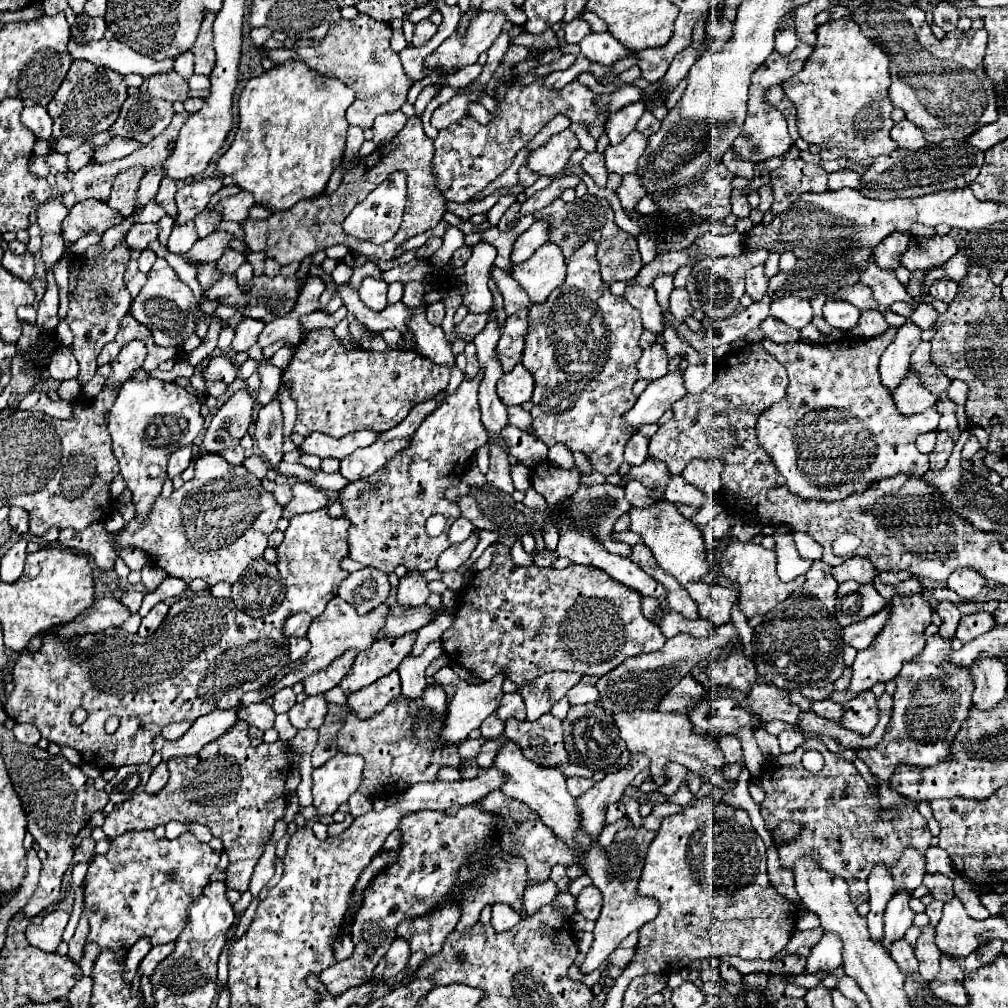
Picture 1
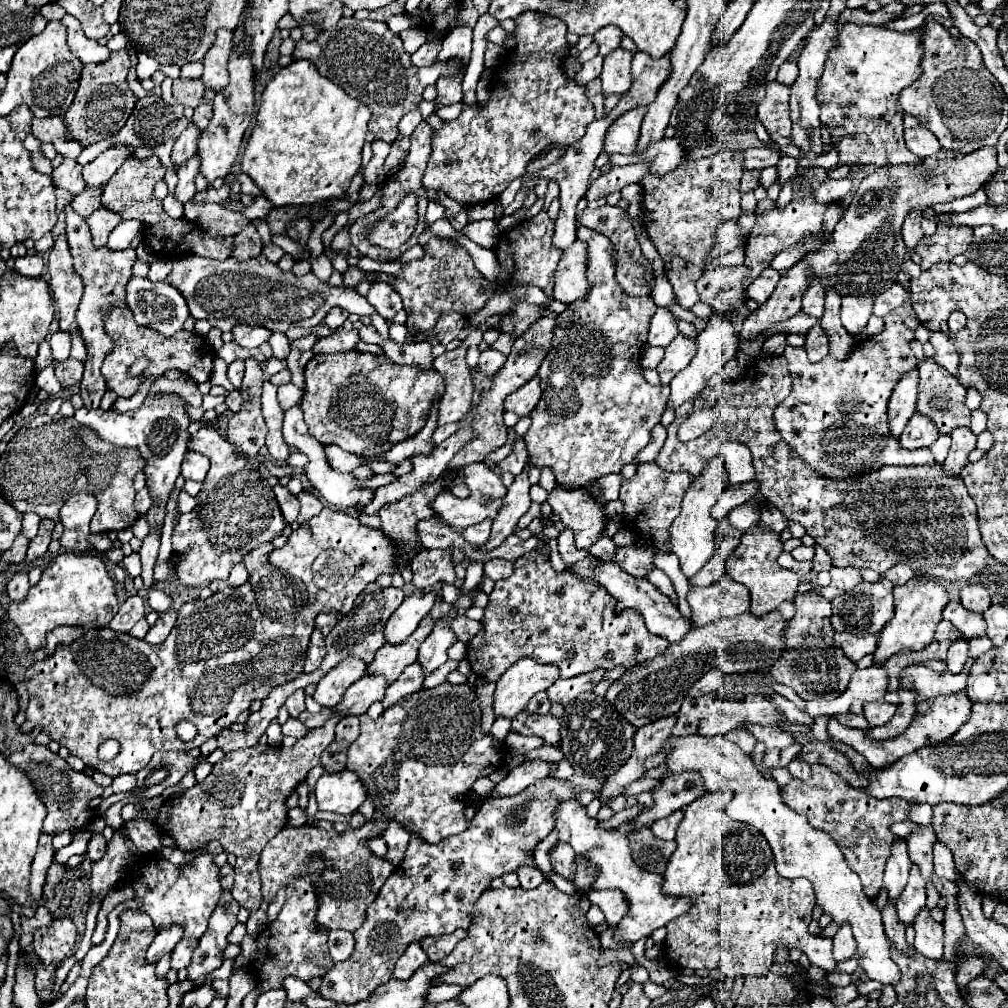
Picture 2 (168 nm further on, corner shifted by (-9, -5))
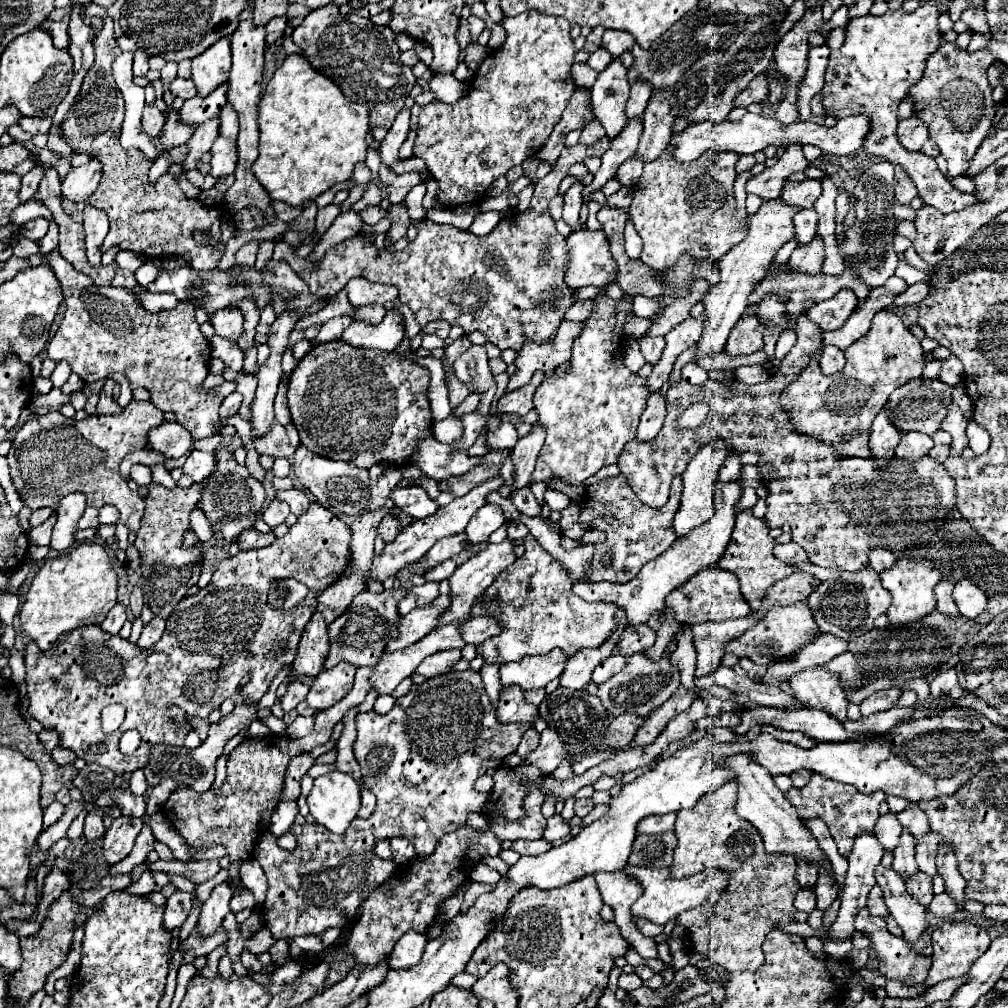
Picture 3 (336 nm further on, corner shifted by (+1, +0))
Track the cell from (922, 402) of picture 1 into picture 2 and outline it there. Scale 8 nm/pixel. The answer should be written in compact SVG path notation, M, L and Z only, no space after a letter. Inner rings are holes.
M914 413L910 421L906 423L906 429L900 437L900 445L906 449L918 449L928 447L938 439L938 429L930 417L922 417L922 413Z

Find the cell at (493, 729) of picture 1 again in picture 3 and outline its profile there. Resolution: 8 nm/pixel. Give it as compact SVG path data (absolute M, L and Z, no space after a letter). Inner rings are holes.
M530 728L530 730L526 730L524 732L524 736L522 736L522 742L520 742L520 746L518 746L518 750L516 750L516 754L520 756L520 758L524 758L528 752L532 752L532 750L536 750L536 746L538 746L538 742L540 742L540 734L534 730L534 728Z

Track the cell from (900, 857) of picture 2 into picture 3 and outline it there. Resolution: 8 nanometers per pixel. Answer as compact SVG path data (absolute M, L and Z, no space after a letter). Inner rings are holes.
M888 812L888 814L880 816L880 820L874 826L874 834L882 842L884 850L894 850L896 848L900 832L902 832L902 828L900 828L900 822L896 820L894 812Z

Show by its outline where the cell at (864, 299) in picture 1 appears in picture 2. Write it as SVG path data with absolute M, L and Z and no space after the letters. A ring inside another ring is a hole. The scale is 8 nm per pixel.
M894 283L886 293L880 293L880 295L874 299L872 313L874 313L876 317L884 317L886 313L890 313L890 311L894 311L896 307L900 307L906 297L908 297L906 289L904 289L900 283Z

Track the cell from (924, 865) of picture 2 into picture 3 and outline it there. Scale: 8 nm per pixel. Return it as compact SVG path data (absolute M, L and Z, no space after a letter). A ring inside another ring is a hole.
M912 804L908 808L904 808L900 814L898 814L898 820L904 828L910 830L910 834L920 840L922 836L928 834L930 830L930 824L928 824L928 818L924 816L924 810L918 806L918 804Z

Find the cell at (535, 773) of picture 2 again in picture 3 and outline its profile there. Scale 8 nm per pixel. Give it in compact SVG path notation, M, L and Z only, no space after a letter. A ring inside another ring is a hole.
M546 728L546 730L542 732L542 736L540 736L538 748L536 748L534 752L530 752L530 754L524 758L524 762L536 766L536 768L542 770L544 774L552 774L566 756L568 756L568 750L566 750L562 738L560 738L554 730Z

